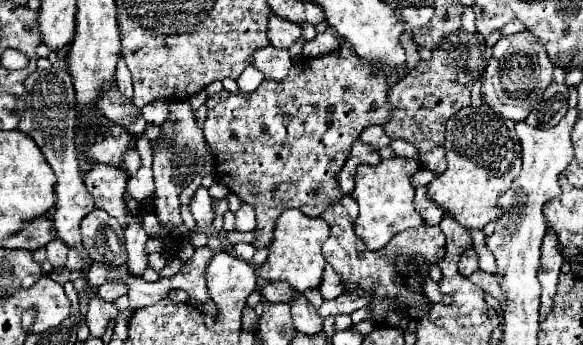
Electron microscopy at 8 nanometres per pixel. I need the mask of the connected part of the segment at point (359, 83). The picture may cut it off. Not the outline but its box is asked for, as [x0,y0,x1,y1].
[203,43,391,247]

